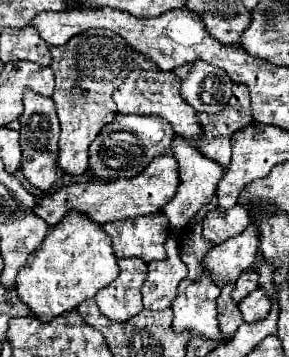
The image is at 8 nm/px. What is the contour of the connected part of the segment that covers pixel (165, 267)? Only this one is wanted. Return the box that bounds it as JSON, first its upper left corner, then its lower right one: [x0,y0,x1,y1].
[141,238,187,310]

